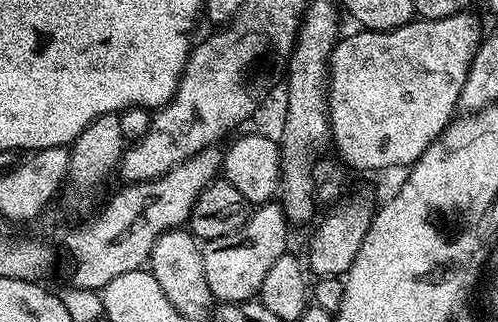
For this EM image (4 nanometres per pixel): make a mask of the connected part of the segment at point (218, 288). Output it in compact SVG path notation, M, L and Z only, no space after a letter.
M274 200L256 207L235 232L205 242L201 246L203 276L207 276L207 288L211 288L214 299L218 303L256 299L271 264L287 253L289 229L291 223L285 216L285 209L280 201Z

